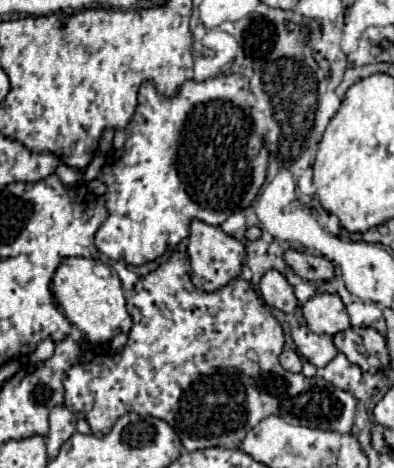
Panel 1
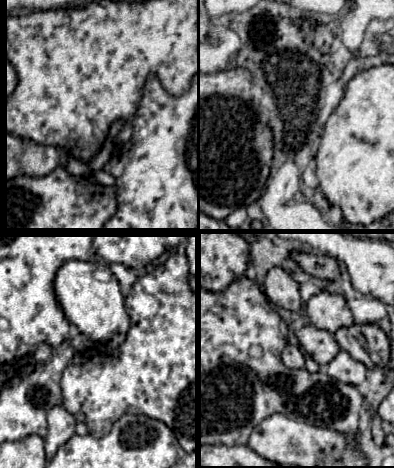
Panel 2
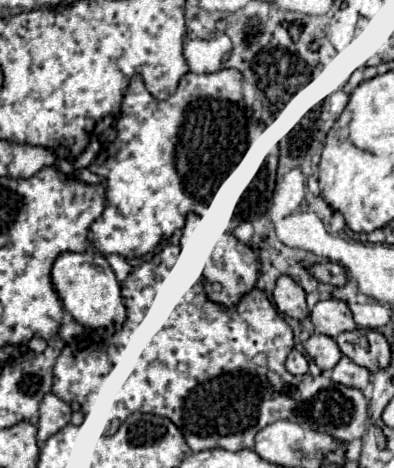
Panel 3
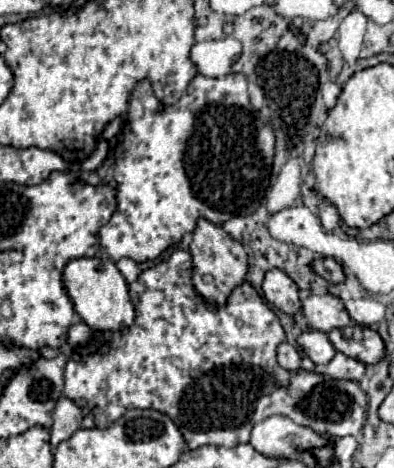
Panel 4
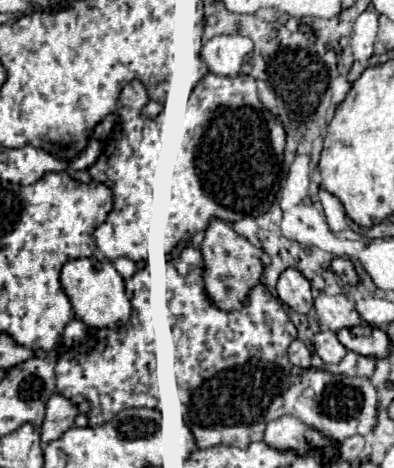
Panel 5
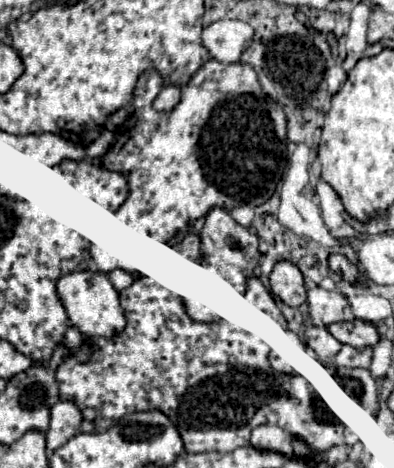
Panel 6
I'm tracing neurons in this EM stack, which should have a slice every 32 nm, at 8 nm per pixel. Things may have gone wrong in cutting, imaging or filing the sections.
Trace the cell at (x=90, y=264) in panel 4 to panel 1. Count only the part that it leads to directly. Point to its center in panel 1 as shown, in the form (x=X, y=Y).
(x=84, y=297)

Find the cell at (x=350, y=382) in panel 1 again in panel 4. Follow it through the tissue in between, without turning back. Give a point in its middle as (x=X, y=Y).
(x=340, y=367)

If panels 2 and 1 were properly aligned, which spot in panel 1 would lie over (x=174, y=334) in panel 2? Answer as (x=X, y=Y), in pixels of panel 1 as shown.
(x=177, y=331)

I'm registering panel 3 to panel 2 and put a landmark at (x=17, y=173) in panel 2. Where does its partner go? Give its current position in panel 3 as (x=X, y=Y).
(x=2, y=174)

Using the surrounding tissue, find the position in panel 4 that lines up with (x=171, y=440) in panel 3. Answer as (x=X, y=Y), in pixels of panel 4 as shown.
(x=168, y=438)

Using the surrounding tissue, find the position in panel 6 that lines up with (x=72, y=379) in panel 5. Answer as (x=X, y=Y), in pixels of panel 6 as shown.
(x=73, y=389)

